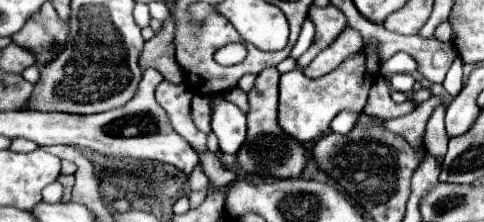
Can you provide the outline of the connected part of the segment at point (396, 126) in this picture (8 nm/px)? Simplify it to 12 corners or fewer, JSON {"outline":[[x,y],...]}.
{"outline":[[442,96],[418,104],[412,114],[384,120],[412,146],[424,148],[424,130]]}

